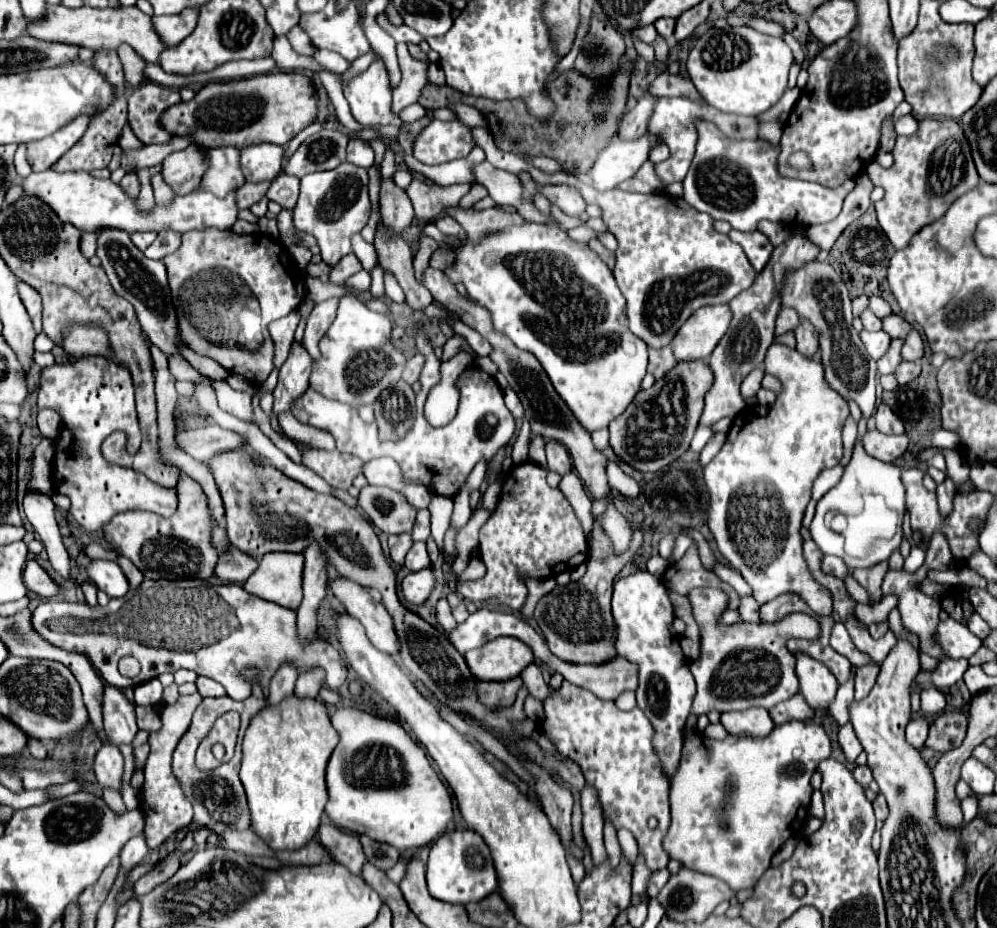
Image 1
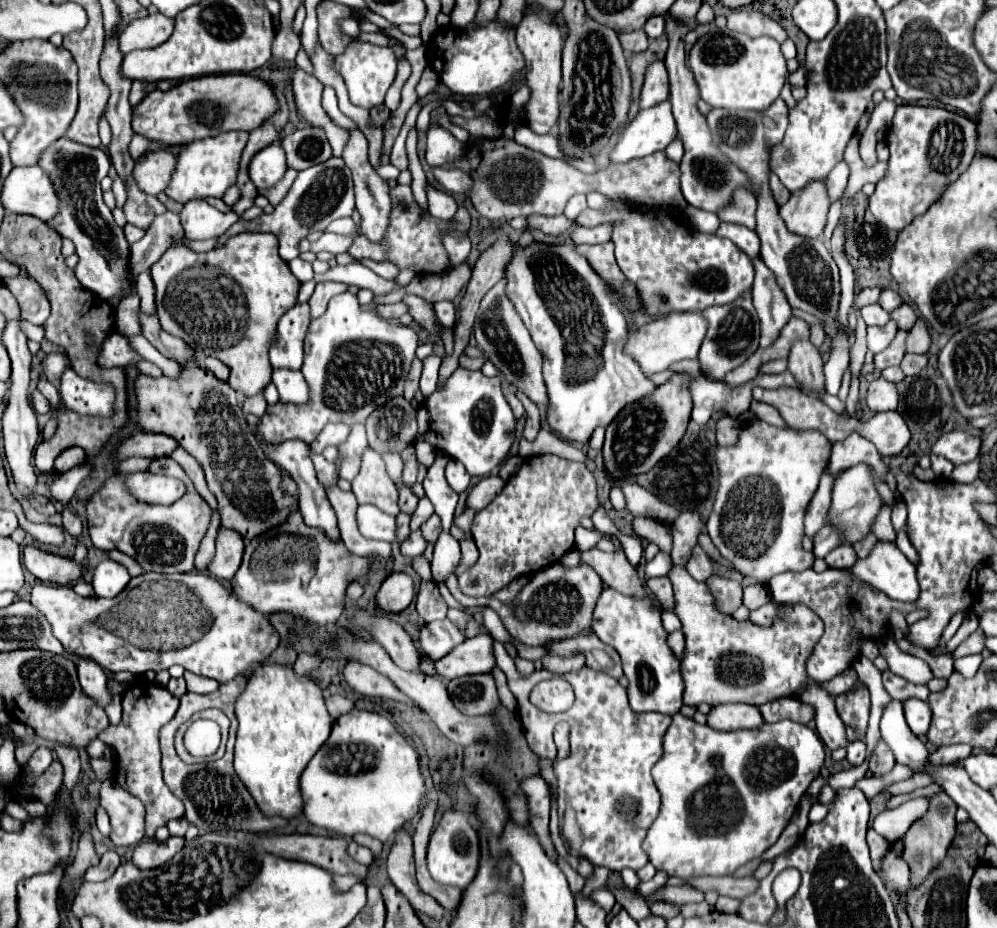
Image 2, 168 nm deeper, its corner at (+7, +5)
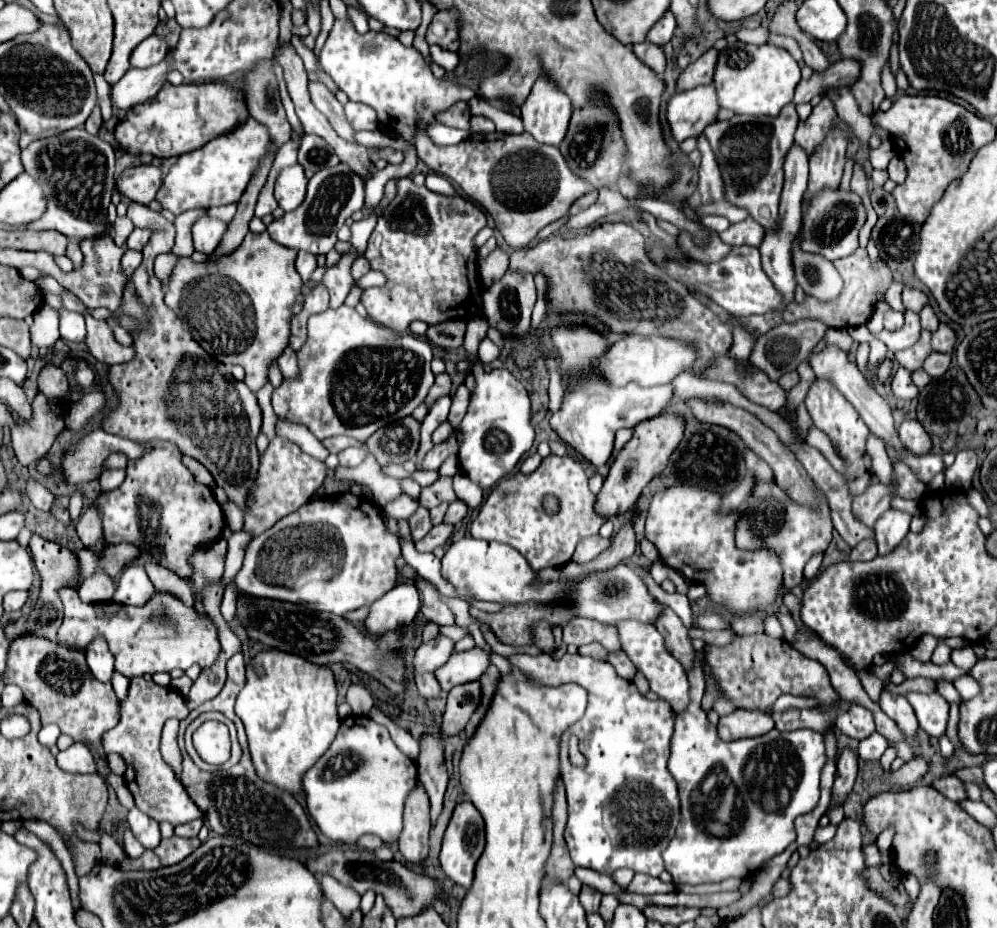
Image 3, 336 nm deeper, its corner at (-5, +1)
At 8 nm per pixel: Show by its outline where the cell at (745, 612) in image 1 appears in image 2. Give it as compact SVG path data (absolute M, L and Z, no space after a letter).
M768 602L768 604L752 610L752 612L750 612L750 620L756 622L756 624L762 624L762 626L768 626L768 622L774 620L776 612L778 612L776 604L774 604L774 602Z

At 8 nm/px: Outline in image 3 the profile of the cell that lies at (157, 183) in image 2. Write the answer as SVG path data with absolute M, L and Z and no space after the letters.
M152 164L128 168L116 180L116 190L138 204L152 202L160 186L162 186L162 172Z

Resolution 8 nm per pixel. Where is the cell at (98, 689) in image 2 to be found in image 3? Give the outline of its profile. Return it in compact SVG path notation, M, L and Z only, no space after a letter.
M94 638L88 644L86 652L86 662L92 670L92 674L100 680L100 682L110 682L112 672L114 672L114 658L112 652L108 650L108 644L104 642L104 638Z

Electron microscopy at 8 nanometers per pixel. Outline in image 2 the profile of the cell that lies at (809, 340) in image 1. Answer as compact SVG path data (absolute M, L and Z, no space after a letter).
M800 340L792 344L788 354L788 370L796 376L802 388L824 392L822 366L822 356L810 340Z

